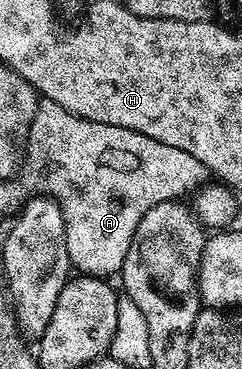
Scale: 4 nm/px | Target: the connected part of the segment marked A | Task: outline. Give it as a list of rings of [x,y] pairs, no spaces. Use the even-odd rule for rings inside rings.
[[[42,97],[36,107],[36,115],[32,119],[32,127],[26,140],[26,156],[20,170],[20,182],[22,181],[23,187],[27,189],[27,194],[45,195],[54,198],[58,202],[68,230],[71,266],[79,274],[103,279],[109,278],[111,276],[109,273],[117,274],[121,270],[128,253],[128,247],[132,243],[132,235],[136,231],[140,219],[144,219],[144,215],[148,215],[148,211],[152,207],[156,207],[165,201],[177,201],[186,199],[186,196],[189,198],[191,195],[197,194],[207,184],[205,181],[211,180],[211,177],[210,169],[204,167],[204,163],[200,163],[200,159],[195,159],[194,156],[188,155],[188,151],[184,151],[180,147],[168,147],[168,143],[160,143],[156,139],[152,139],[148,135],[140,135],[136,131],[128,131],[128,127],[112,127],[112,123],[96,123],[92,119],[77,117],[68,111],[64,111],[64,107],[60,107],[60,103],[52,103],[52,99],[47,97]]]

